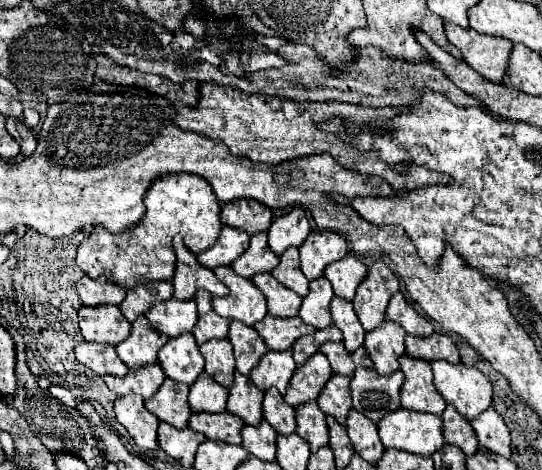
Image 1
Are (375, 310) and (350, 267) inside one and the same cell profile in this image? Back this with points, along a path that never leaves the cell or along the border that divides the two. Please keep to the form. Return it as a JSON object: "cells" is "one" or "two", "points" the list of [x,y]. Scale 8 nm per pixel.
{"cells":"two","points":[[352,302],[354,300],[358,285],[360,285],[360,283],[362,283],[362,281],[364,281],[364,279],[367,277],[369,268]]}

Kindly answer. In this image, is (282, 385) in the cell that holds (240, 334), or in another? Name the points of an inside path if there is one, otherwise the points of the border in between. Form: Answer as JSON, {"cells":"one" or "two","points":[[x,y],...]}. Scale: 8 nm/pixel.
{"cells":"two","points":[[249,377],[250,373],[252,372],[252,369],[254,369],[254,367],[258,365],[259,360],[269,350]]}

